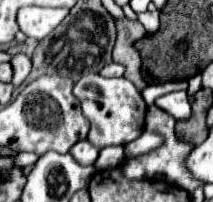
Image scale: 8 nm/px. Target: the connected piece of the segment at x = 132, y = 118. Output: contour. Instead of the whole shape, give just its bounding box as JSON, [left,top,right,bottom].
[74,74,146,144]

